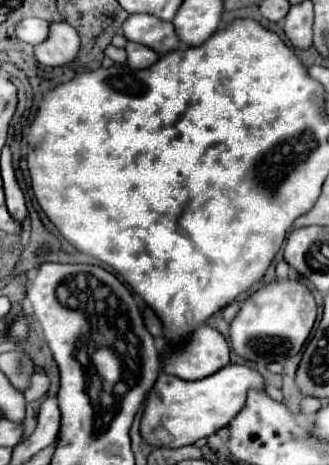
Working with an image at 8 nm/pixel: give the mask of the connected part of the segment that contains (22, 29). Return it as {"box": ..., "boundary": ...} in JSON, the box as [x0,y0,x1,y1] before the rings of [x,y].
{"box":[16,18,48,44],"boundary":[[[24,18],[18,26],[16,26],[16,36],[22,42],[28,44],[38,44],[42,40],[46,40],[46,32],[48,32],[48,22],[40,20],[40,18]]]}

